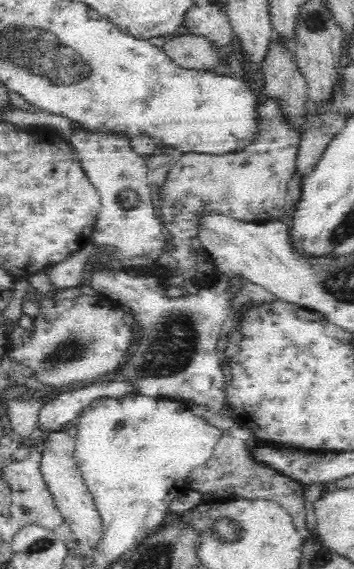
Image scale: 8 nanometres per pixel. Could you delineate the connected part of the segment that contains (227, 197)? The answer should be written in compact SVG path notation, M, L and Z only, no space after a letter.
M267 99L262 105L259 104L255 110L257 118L257 135L244 147L235 150L235 153L225 155L207 155L207 153L181 153L178 160L170 167L165 179L157 188L157 208L162 222L162 228L169 231L171 235L171 257L175 261L173 275L165 275L162 287L177 287L181 295L187 295L187 287L211 287L219 281L220 271L213 265L211 255L205 251L199 229L204 219L203 213L216 213L224 215L229 219L236 219L245 222L267 223L275 219L283 219L283 213L287 211L287 190L291 177L295 173L295 160L298 150L300 134L287 126L282 116L278 103L273 99Z

